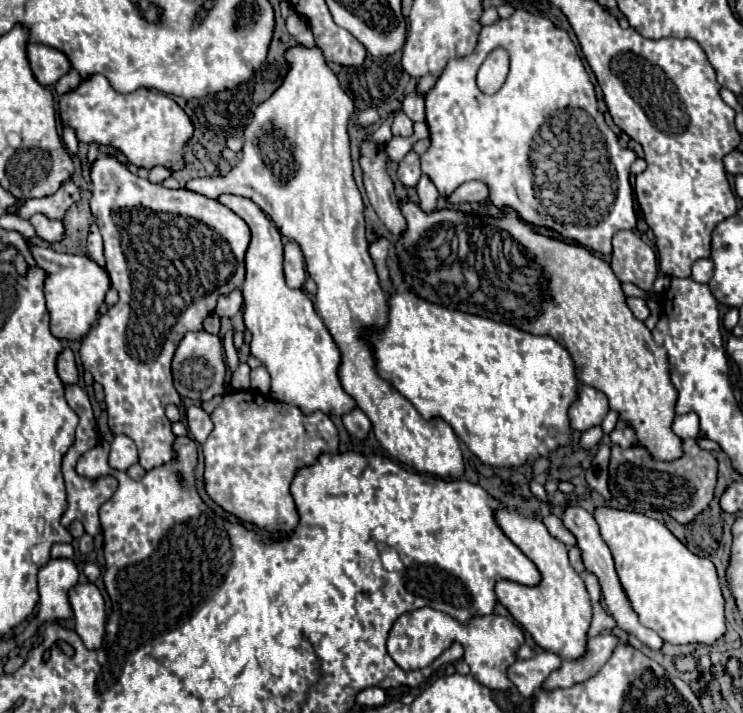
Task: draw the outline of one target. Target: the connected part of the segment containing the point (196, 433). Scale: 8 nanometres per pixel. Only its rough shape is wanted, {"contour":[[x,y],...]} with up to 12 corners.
{"contour":[[186,410],[188,428],[196,442],[204,442],[212,432],[206,412]]}

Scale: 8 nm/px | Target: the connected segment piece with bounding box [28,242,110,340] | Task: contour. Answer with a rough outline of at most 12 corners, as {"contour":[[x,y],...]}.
{"contour":[[28,242],[48,272],[52,334],[84,336],[110,290],[90,256]]}

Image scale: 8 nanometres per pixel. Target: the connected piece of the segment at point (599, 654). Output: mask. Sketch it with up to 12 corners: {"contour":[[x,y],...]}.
{"contour":[[618,636],[590,638],[586,652],[548,676],[542,688],[570,688],[608,662]]}

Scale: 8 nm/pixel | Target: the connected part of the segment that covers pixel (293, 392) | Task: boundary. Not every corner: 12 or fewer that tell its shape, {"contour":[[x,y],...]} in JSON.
{"contour":[[220,194],[252,230],[242,286],[252,356],[270,396],[342,416],[356,408],[312,300],[284,282],[278,228]]}

